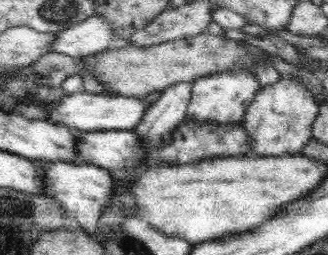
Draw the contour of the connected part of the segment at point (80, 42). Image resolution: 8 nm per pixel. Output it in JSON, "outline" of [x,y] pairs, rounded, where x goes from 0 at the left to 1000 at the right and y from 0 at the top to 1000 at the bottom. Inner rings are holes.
{"outline":[[[271,67],[232,98],[183,118],[155,169],[155,200],[220,224],[293,212],[317,200],[363,137],[332,106],[320,75]]]}

